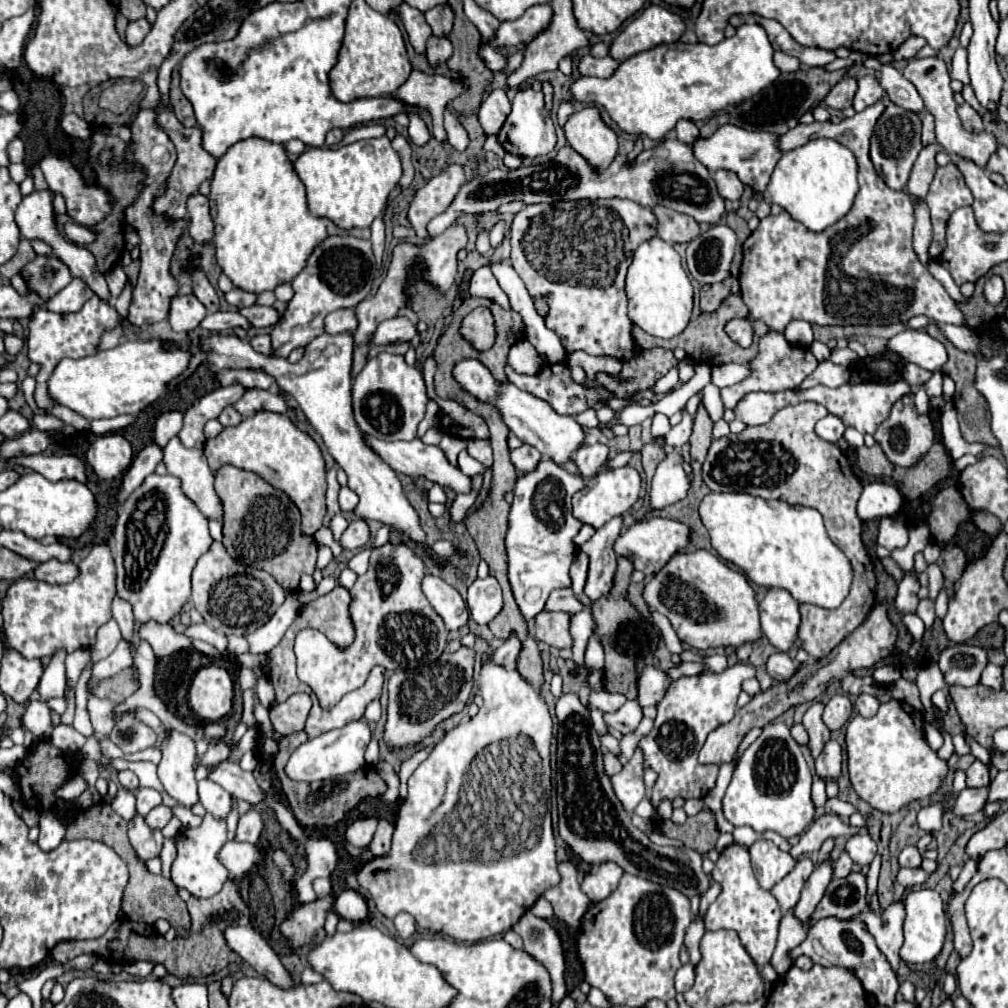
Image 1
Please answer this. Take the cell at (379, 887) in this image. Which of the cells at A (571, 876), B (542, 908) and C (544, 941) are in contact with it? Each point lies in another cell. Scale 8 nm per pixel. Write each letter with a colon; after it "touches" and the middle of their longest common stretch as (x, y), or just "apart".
A: touches (557, 883)
B: touches (534, 902)
C: touches (520, 918)

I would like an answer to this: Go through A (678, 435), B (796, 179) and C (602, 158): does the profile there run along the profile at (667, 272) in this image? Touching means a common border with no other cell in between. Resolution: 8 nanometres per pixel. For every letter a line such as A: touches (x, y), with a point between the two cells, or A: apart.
A: apart
B: apart
C: apart

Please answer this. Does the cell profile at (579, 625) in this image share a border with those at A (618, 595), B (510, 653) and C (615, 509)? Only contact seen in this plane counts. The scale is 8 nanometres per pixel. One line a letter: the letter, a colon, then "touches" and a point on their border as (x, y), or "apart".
A: touches (592, 619)
B: apart
C: apart

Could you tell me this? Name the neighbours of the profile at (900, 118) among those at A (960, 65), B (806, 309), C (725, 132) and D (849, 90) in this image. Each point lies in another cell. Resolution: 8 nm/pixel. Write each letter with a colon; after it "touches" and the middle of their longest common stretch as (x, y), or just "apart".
A: apart
B: touches (878, 118)
C: apart
D: apart

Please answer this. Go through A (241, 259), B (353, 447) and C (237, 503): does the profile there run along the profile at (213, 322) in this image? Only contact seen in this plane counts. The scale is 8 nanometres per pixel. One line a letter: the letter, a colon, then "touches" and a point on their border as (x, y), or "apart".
A: apart
B: touches (220, 332)
C: apart

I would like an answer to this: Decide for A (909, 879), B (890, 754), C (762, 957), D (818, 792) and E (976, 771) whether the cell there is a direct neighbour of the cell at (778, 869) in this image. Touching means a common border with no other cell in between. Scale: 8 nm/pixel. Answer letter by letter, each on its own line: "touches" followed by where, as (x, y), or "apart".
A: apart
B: apart
C: touches (754, 873)
D: apart
E: apart

